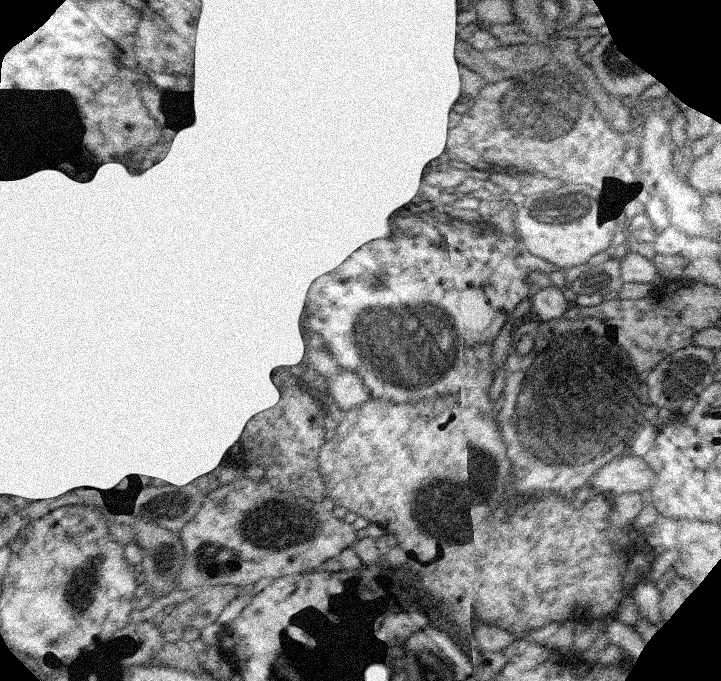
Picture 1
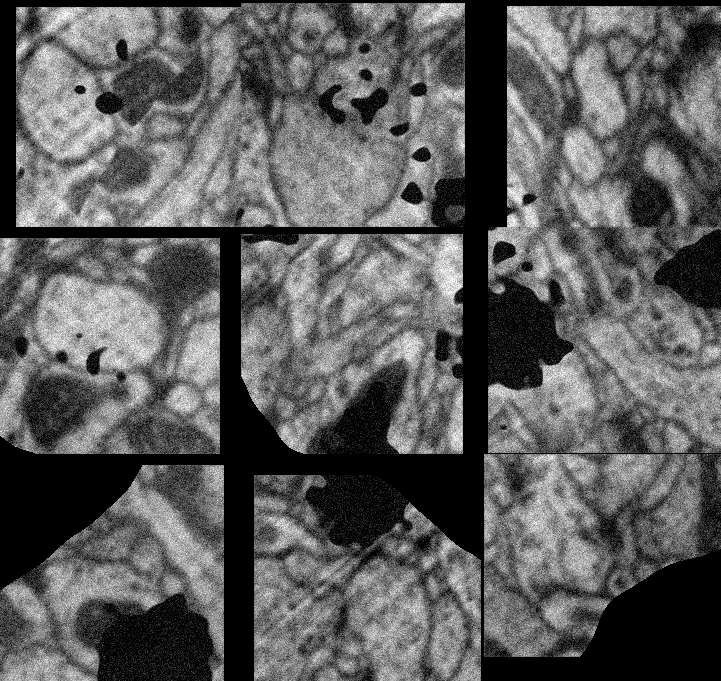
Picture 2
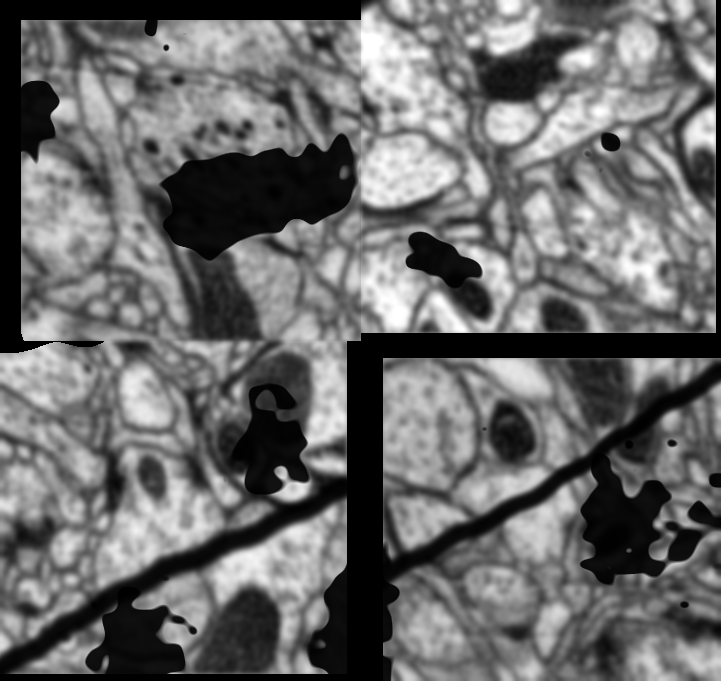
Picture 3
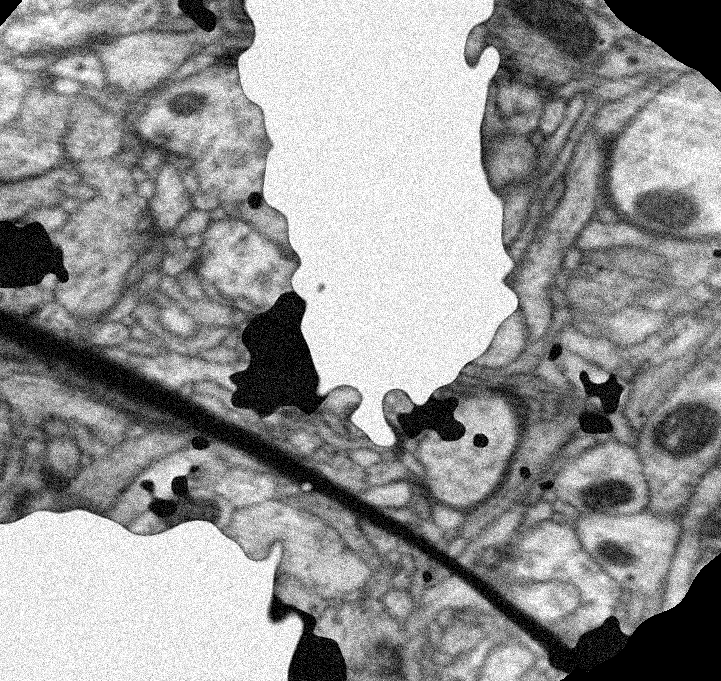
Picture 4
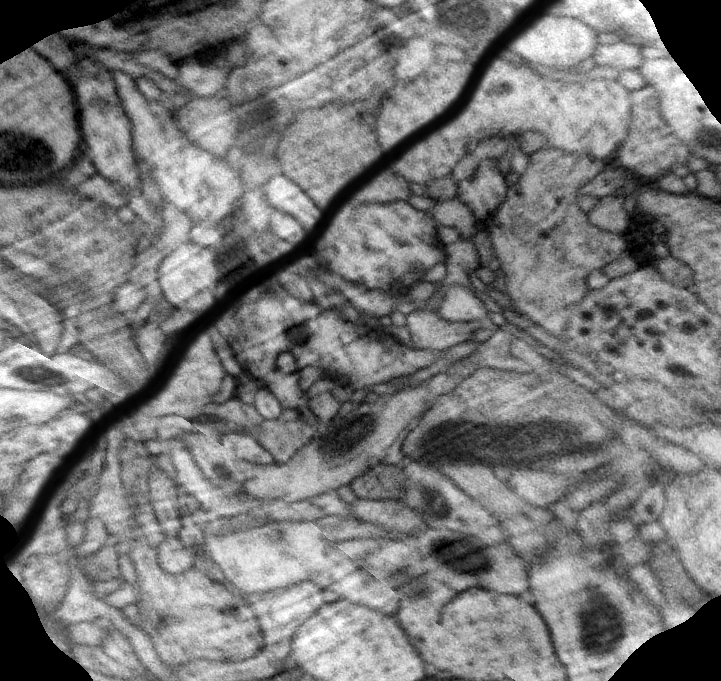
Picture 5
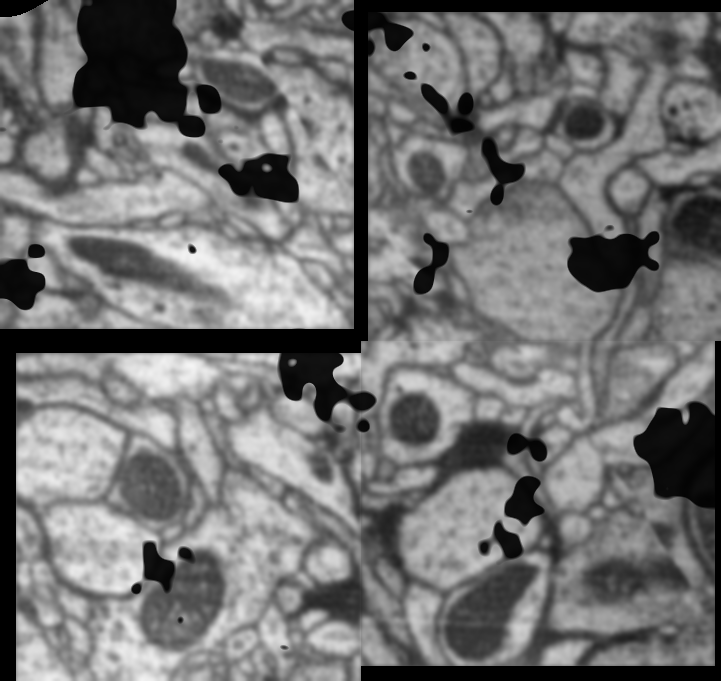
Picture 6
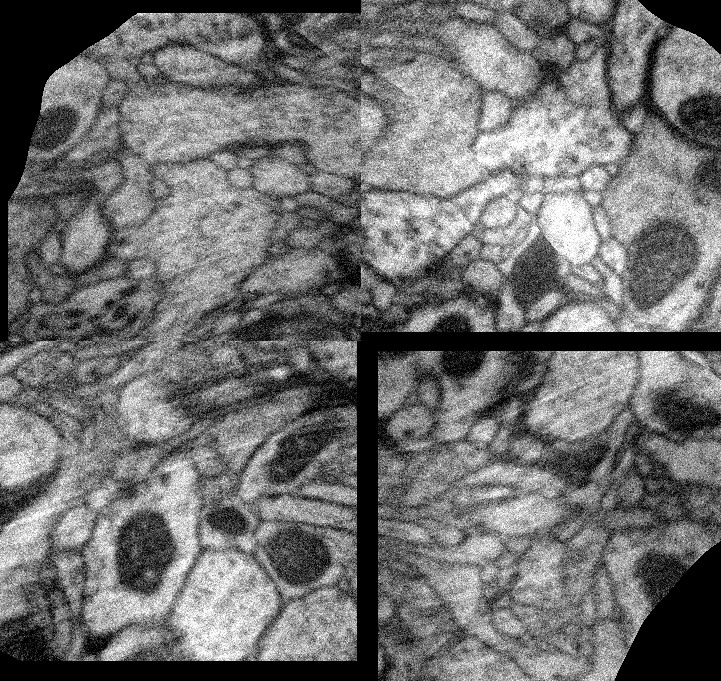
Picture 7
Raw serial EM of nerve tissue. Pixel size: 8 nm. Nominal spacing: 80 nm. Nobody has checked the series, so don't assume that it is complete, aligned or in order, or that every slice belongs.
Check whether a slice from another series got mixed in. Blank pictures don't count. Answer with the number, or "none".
1

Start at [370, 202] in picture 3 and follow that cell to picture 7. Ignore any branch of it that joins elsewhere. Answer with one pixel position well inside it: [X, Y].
[589, 381]

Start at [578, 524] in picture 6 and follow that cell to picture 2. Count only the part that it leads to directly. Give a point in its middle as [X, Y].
[182, 399]

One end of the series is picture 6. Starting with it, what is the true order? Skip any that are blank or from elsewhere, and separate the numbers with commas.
6, 2, 7, 5, 4, 3

